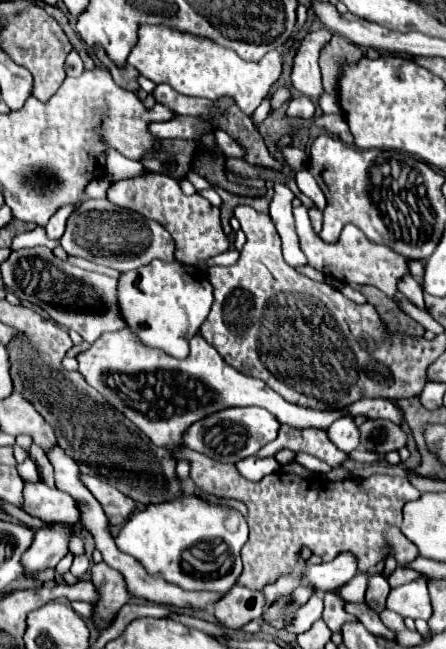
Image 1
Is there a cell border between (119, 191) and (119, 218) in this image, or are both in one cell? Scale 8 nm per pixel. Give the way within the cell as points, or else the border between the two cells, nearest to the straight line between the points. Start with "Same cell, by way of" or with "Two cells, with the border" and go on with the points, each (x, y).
Two cells, with the border (106, 199), (116, 206), (133, 210), (150, 220), (159, 222), (170, 233), (172, 240), (174, 240), (175, 261)

